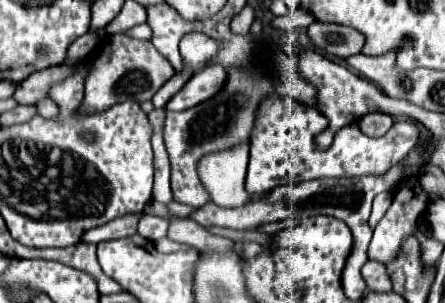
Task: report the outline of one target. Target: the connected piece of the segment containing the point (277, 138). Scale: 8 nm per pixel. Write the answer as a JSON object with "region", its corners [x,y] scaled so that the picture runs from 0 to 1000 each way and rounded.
{"region":[[[596,320],[587,360],[578,360],[578,413],[564,439],[564,518],[551,584],[555,637],[582,644],[604,637],[622,611],[667,611],[676,597],[726,591],[726,584],[807,584],[807,578],[856,578],[874,564],[892,531],[937,472],[937,419],[924,399],[892,399],[867,446],[847,459],[825,452],[807,432],[807,413],[775,413],[748,452],[739,492],[712,492],[708,452],[735,426],[730,380],[694,347],[676,347],[658,320]]]}

